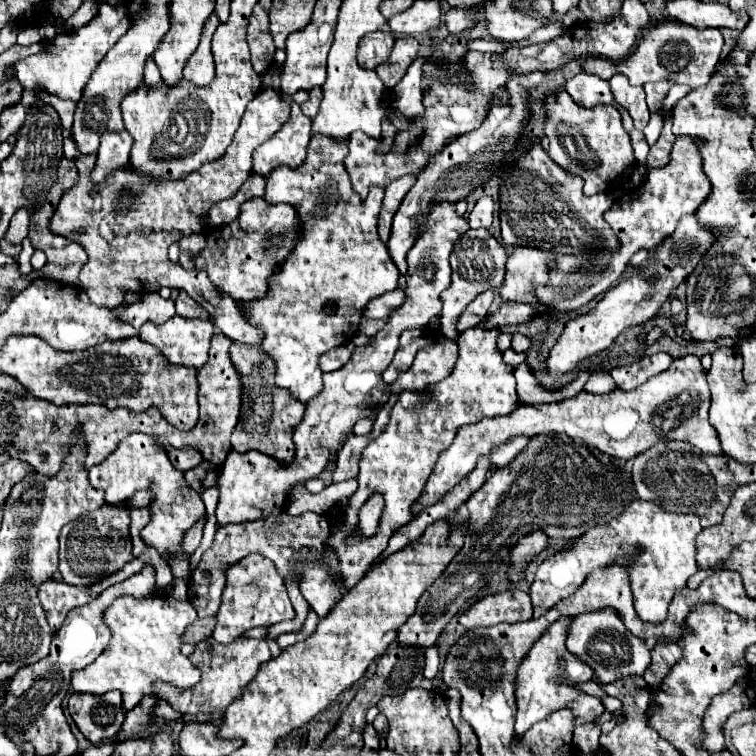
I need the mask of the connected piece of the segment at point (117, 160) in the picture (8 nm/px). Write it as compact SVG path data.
M126 130L104 132L100 138L100 150L98 150L96 168L92 172L92 180L96 180L96 182L106 180L106 176L110 176L116 168L126 166L132 142L134 140Z

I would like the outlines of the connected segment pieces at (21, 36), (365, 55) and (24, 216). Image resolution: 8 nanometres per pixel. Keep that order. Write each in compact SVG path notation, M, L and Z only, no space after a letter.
M36 24L36 26L23 26L18 32L16 44L29 46L40 41L39 25Z
M380 30L380 36L376 36L376 32L364 36L360 40L360 46L358 46L358 64L362 68L374 70L376 66L380 66L390 56L392 46L394 46L392 32Z
M18 208L10 220L10 226L8 226L4 240L12 242L12 244L20 244L28 234L28 220L30 220L30 212L26 208Z

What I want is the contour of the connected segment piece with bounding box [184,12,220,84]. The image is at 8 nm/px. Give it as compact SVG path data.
M212 12L212 16L206 20L204 28L202 28L202 38L200 38L200 46L196 48L196 52L188 58L186 66L184 66L184 78L194 82L194 84L210 84L214 78L214 62L212 62L212 52L210 52L210 40L214 30L218 28L220 18Z

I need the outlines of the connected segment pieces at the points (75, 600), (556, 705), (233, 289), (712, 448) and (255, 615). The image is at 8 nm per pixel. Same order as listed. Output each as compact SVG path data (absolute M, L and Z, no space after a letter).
M46 580L38 586L38 598L40 604L46 612L48 626L58 632L66 614L72 608L84 606L92 600L92 596L84 588L72 588L70 584L56 582L56 580Z
M572 616L558 618L536 640L536 644L530 648L530 652L524 656L524 660L518 668L518 678L516 678L516 700L518 700L516 734L518 736L522 736L528 730L528 726L532 726L536 720L544 720L546 716L550 716L552 712L556 712L560 708L572 708L576 712L576 726L586 724L590 720L596 720L604 712L604 706L598 698L588 696L584 692L576 692L570 686L576 682L592 680L592 676L594 676L592 668L566 648L570 624L572 624Z
M252 198L248 202L242 204L240 214L236 216L236 220L232 222L232 234L230 230L224 226L216 232L208 234L208 244L206 248L198 254L196 258L196 268L206 270L208 278L220 288L220 292L232 296L234 300L256 300L260 296L266 294L268 290L268 278L276 272L276 268L284 262L284 258L290 254L290 250L294 248L296 240L298 240L298 216L296 212L288 206L288 204L268 204L264 198Z
M694 354L676 358L668 370L652 376L652 380L644 382L634 390L612 390L604 396L580 392L574 398L538 404L538 406L520 406L516 412L506 416L484 418L476 424L468 424L456 432L456 438L448 450L440 454L436 468L428 480L428 488L424 492L424 500L420 500L420 508L434 504L444 496L446 490L456 486L468 472L472 472L478 456L490 456L492 448L514 438L514 436L538 436L550 432L562 432L576 442L600 450L612 460L624 462L642 454L658 442L680 440L700 448L704 454L722 454L720 440L716 430L708 422L710 408L710 392L706 384L706 370L700 364L700 358Z
M250 554L240 564L234 564L228 570L228 584L222 594L222 604L216 614L216 628L212 638L220 644L228 644L234 638L242 636L246 630L256 626L272 626L282 620L292 620L294 608L290 604L284 580L278 574L276 566L262 554Z

